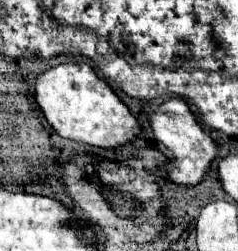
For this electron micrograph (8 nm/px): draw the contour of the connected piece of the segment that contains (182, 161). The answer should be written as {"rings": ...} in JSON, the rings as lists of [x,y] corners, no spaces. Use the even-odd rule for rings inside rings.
{"rings":[[[183,99],[165,101],[151,117],[151,129],[155,139],[163,143],[173,153],[173,163],[169,163],[169,179],[179,185],[197,185],[203,181],[211,169],[211,161],[217,157],[219,145],[201,129],[191,107]]]}

